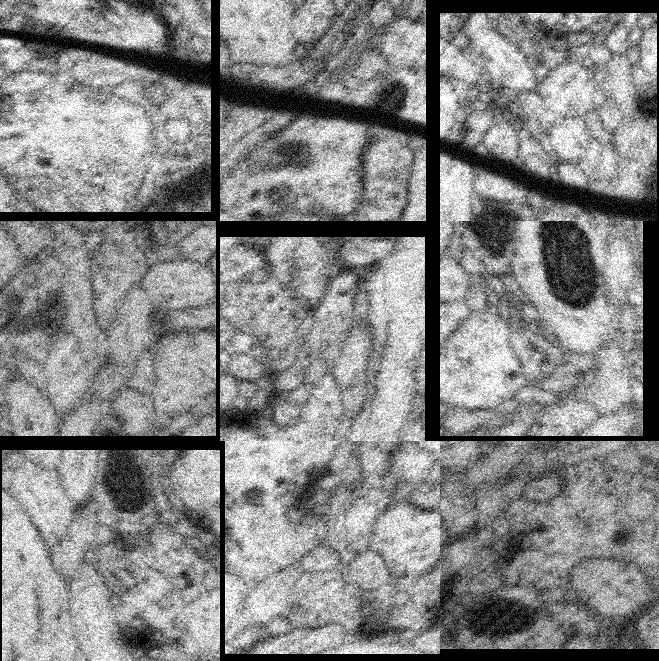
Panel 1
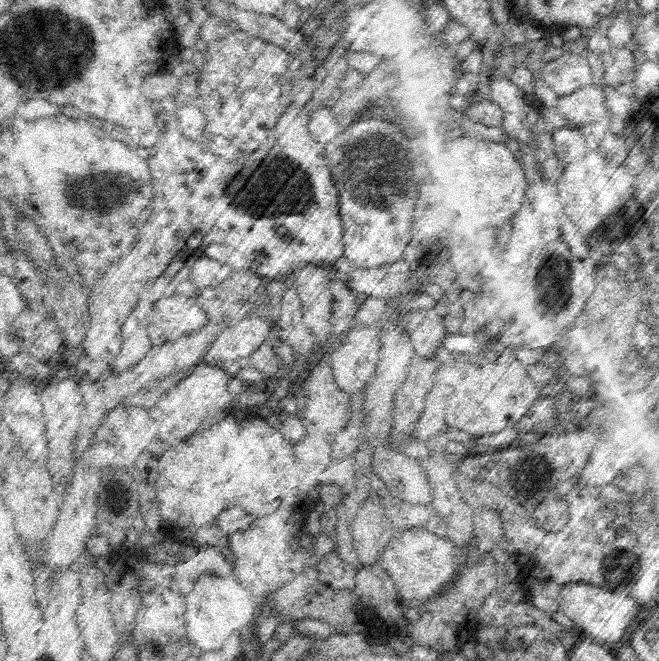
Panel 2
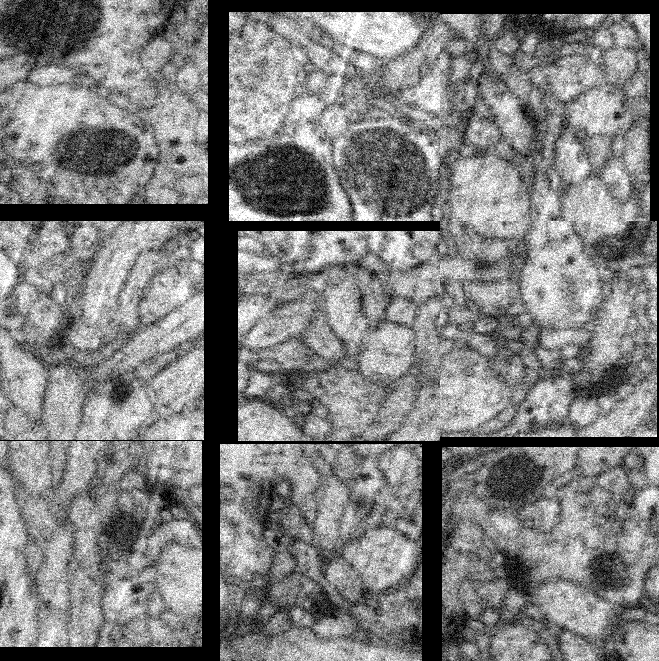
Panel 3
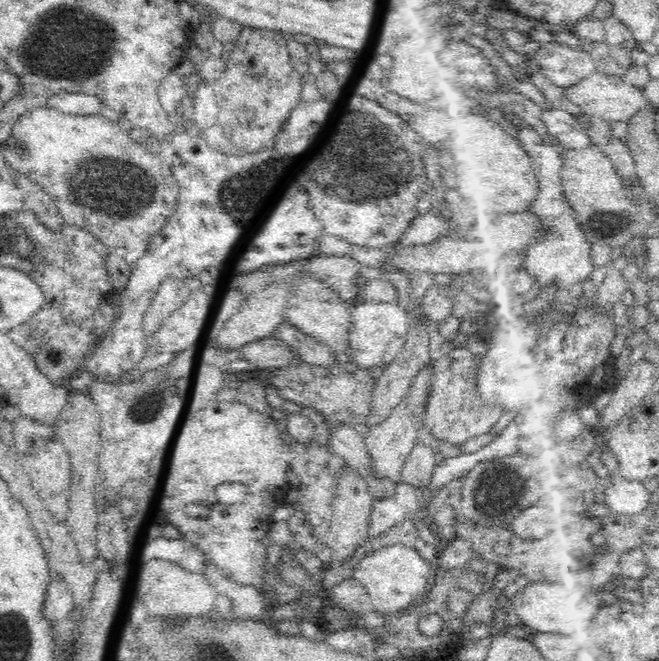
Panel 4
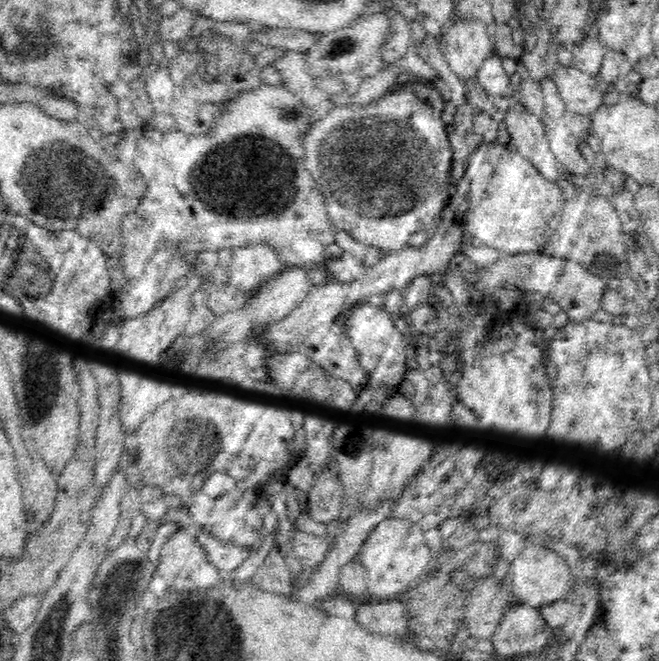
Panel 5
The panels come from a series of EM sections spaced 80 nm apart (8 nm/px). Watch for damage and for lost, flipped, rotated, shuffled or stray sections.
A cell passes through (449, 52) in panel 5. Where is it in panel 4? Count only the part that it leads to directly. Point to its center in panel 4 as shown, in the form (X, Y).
(413, 76)

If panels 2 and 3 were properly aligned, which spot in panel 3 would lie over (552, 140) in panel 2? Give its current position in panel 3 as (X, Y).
(557, 158)

